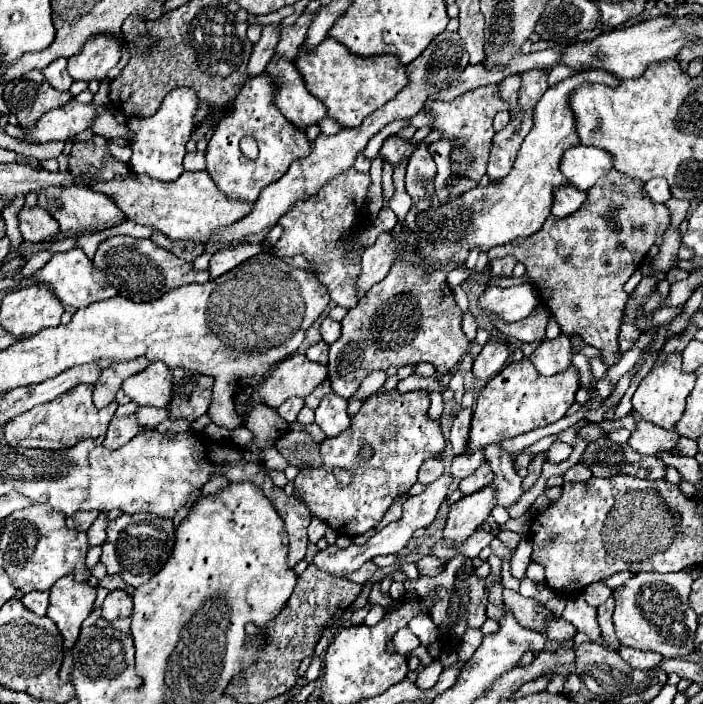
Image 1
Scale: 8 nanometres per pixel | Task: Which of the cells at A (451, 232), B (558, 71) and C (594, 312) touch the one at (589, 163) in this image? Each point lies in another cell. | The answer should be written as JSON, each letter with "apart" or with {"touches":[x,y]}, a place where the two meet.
{"A":{"touches":[560,159]},"B":"apart","C":{"touches":[599,178]}}

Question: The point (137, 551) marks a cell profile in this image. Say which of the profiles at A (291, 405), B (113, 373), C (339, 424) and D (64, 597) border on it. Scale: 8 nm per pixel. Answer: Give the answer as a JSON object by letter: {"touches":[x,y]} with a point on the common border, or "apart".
{"A":"apart","B":"apart","C":"apart","D":"apart"}

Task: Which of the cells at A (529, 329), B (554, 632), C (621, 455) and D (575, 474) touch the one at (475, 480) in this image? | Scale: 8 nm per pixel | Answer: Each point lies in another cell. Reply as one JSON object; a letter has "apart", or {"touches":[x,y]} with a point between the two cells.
{"A":"apart","B":"apart","C":"apart","D":"apart"}

